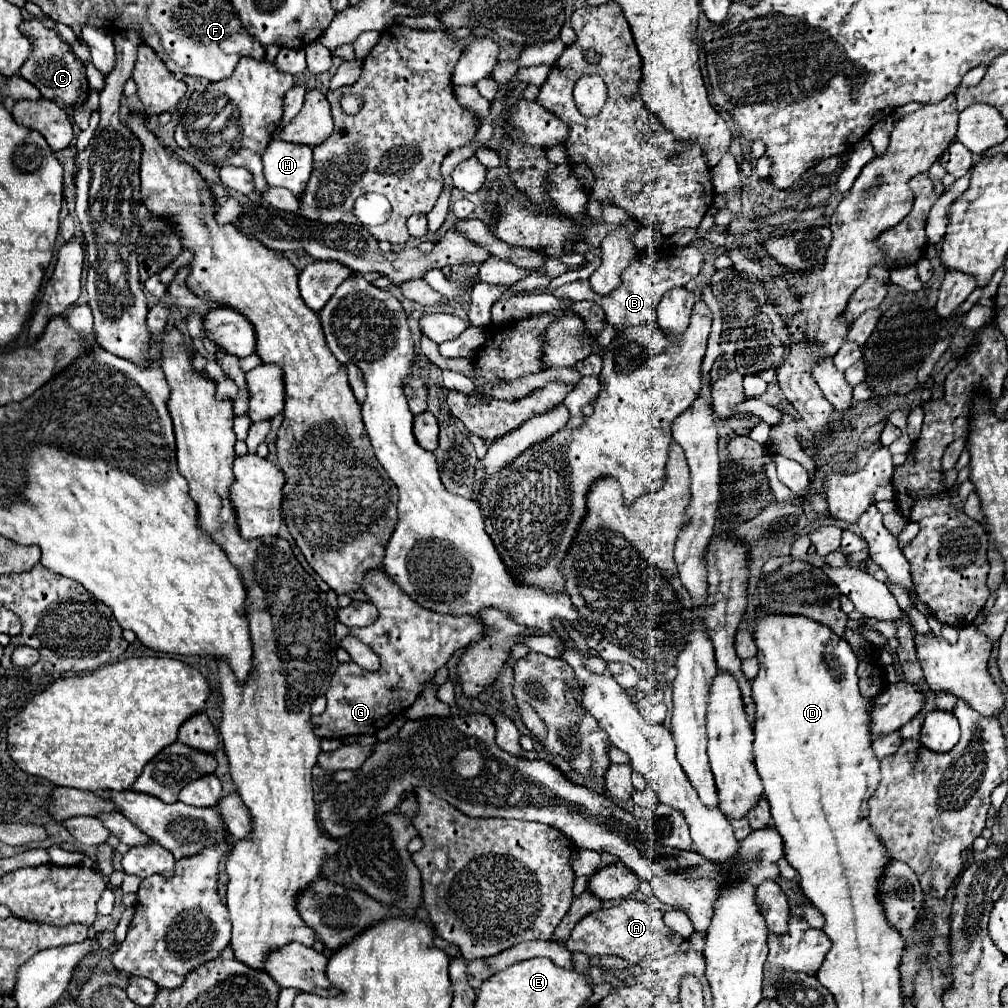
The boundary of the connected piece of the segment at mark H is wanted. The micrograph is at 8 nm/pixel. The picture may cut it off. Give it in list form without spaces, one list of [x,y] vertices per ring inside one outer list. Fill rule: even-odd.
[[[274,138],[264,152],[264,176],[270,186],[284,186],[300,196],[312,172],[312,148]]]

